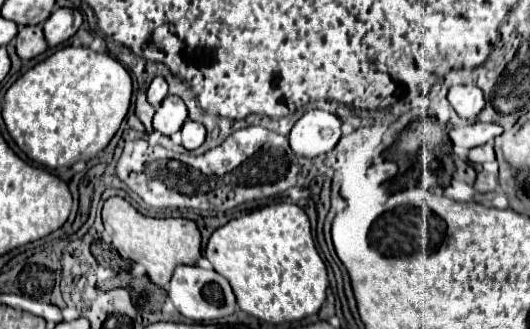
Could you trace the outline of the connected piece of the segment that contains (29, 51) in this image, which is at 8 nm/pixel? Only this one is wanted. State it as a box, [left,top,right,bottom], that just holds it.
[16,26,48,60]

